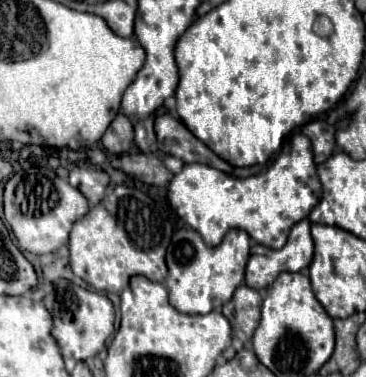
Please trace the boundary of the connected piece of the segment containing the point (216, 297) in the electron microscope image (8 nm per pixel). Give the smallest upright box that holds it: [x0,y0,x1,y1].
[165,228,251,314]

